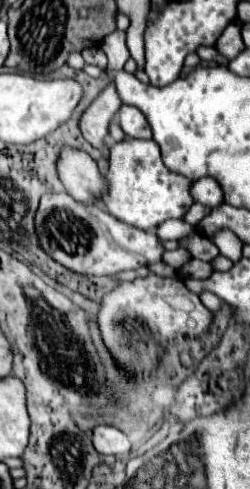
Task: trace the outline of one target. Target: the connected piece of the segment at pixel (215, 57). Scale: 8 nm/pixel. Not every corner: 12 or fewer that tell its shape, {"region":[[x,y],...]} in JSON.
{"region":[[198,48],[202,60],[226,66],[228,60],[216,48]]}

